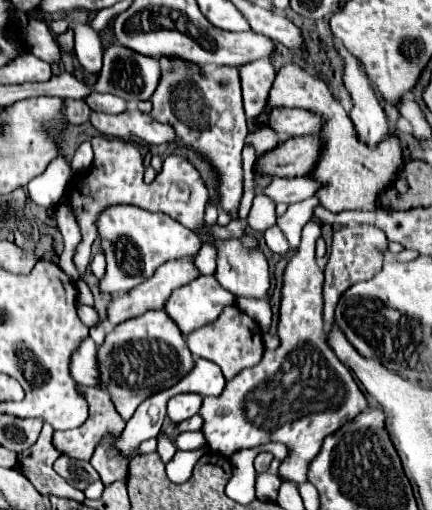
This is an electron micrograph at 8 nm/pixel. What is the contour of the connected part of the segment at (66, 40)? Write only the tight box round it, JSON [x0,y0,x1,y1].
[56,27,74,55]

